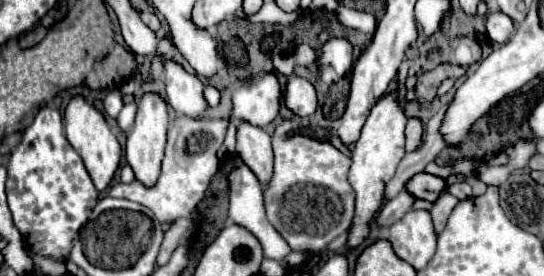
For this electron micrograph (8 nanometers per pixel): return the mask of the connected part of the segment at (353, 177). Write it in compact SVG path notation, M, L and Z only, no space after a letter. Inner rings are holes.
M397 92L383 94L367 116L367 122L361 130L361 138L357 140L353 148L353 156L351 156L353 164L349 170L349 182L353 190L357 192L355 220L353 220L349 242L347 242L349 246L359 246L369 236L369 222L375 218L379 206L383 204L383 188L387 180L393 178L397 164L405 156L405 136L403 136L405 124L407 124L407 116L399 102Z

